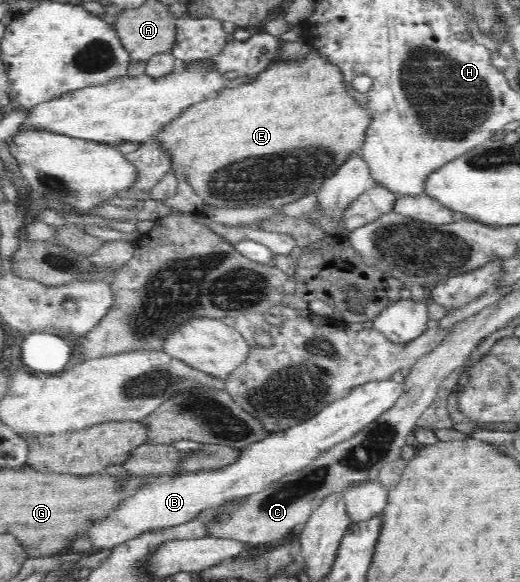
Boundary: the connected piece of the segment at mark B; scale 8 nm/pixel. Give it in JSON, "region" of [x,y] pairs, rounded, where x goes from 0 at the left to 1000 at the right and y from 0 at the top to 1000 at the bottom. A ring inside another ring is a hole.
{"region":[[[752,649],[713,655],[683,665],[663,682],[621,699],[602,720],[571,729],[550,741],[510,751],[506,758],[479,765],[463,773],[452,796],[433,799],[425,806],[356,813],[340,820],[300,823],[283,830],[263,844],[263,851],[244,854],[229,864],[221,878],[183,905],[175,905],[171,919],[179,930],[179,943],[219,942],[231,933],[256,926],[271,914],[308,911],[367,895],[377,885],[404,871],[421,871],[456,856],[471,856],[483,849],[513,840],[521,830],[583,806],[610,789],[635,768],[656,761],[710,732],[744,703],[752,703],[763,686],[775,679],[779,663]]]}

